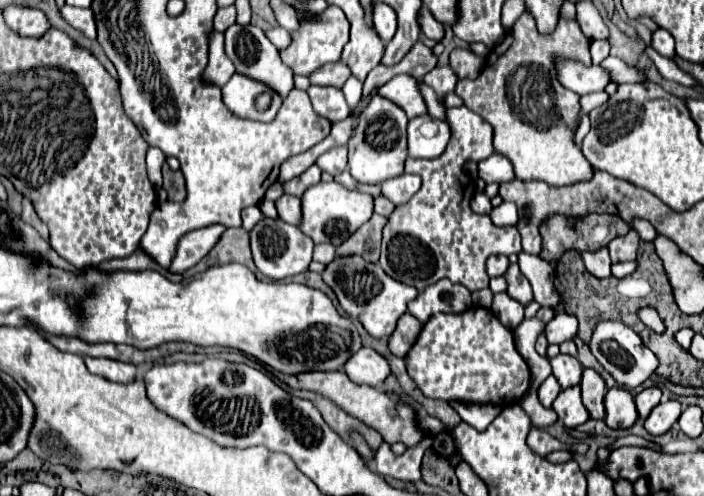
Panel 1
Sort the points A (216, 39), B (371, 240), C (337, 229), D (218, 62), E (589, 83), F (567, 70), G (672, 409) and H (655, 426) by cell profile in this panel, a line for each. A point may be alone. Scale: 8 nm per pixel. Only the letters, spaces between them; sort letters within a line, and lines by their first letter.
A D
B
C
E F
G H

